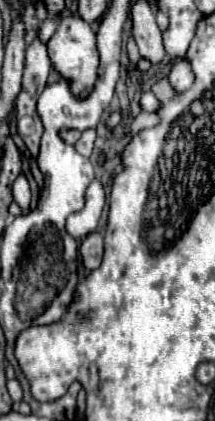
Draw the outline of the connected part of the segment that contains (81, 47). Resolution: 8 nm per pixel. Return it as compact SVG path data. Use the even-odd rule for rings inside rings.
M64 16L54 36L48 40L48 56L54 70L70 82L70 92L74 98L86 98L96 82L98 74L98 50L96 50L96 32L90 24L86 24L80 16Z

